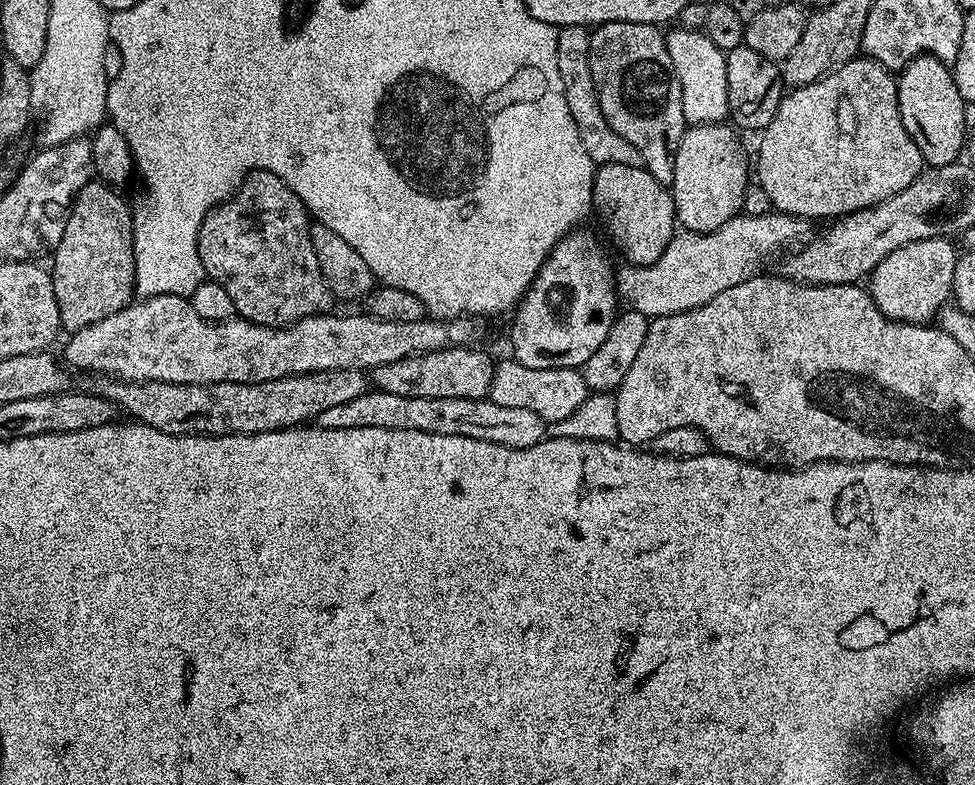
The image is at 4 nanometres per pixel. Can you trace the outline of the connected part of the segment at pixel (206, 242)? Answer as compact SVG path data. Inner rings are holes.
M249 172L236 195L209 212L198 234L198 254L205 277L230 294L230 302L234 302L236 316L241 320L271 328L284 328L307 316L327 313L331 309L328 307L334 304L334 297L318 266L318 254L312 242L310 213L298 194L290 190L290 186L269 172Z

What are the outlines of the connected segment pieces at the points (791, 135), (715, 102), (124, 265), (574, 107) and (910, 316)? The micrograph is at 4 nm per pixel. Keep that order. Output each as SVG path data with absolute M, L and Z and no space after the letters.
M857 58L846 62L841 68L835 68L828 76L823 76L822 79L814 81L813 84L791 89L780 99L780 105L770 122L770 126L762 129L762 135L759 137L759 139L761 138L760 149L756 152L756 160L754 156L755 179L762 186L762 190L766 190L766 194L770 194L770 202L775 211L801 218L813 218L812 216L839 218L847 216L849 212L873 208L874 205L882 203L886 198L906 190L906 186L910 186L910 182L914 182L914 178L920 176L926 165L918 146L914 146L914 138L910 138L910 134L906 134L906 126L902 126L896 81L897 77L889 69L883 68L876 60Z
M679 26L665 35L666 50L670 54L670 62L674 62L674 70L678 74L678 82L682 86L682 114L685 125L718 124L729 119L728 95L726 94L726 53L705 32L686 30Z
M99 178L89 179L72 202L62 242L51 253L54 298L58 298L60 327L65 333L102 322L102 318L110 318L110 314L133 303L136 290L132 249L134 212L116 192L119 191L113 185Z
M583 24L563 26L558 31L558 74L562 74L562 90L566 94L566 106L570 106L570 118L574 118L574 126L578 126L578 134L582 138L582 146L586 146L586 154L590 154L597 166L641 166L638 150L634 150L634 146L630 146L630 142L626 142L622 134L614 134L610 122L606 122L600 109L594 78L590 74L591 37L591 31Z
M943 236L926 238L910 242L910 246L902 246L894 250L894 254L882 258L870 277L872 300L878 310L882 310L886 318L903 324L927 325L935 321L953 299L952 283L958 248L952 244L955 243Z

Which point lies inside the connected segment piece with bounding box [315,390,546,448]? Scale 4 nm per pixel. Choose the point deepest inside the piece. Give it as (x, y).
(509, 426)

